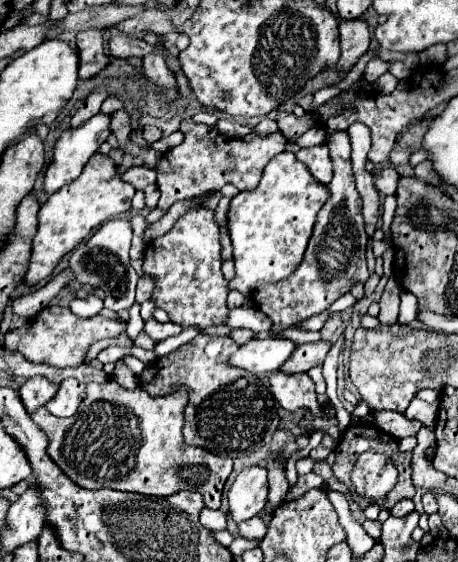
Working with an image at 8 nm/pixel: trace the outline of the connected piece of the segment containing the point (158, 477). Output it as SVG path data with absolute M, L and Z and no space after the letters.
M114 380L106 384L86 386L86 396L76 410L76 416L58 418L52 416L44 406L30 414L30 418L44 428L50 438L48 454L58 464L58 468L74 480L78 486L94 490L94 488L110 488L120 492L138 492L144 496L170 496L180 490L200 492L206 508L220 508L220 496L228 474L232 472L232 460L220 458L204 448L194 448L184 444L182 424L184 424L184 404L186 392L180 388L178 392L162 398L152 398L144 390L124 390Z

